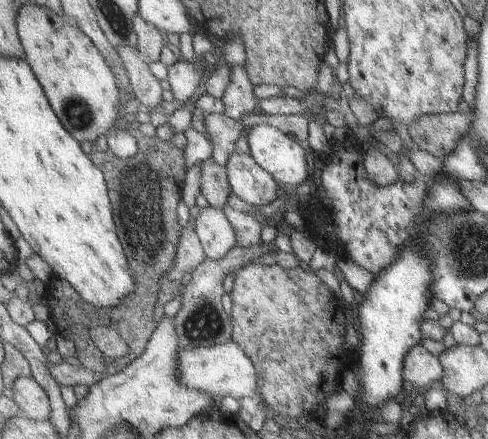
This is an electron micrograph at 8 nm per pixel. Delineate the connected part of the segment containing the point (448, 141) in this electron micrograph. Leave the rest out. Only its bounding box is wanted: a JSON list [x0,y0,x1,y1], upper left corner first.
[406,108,470,159]

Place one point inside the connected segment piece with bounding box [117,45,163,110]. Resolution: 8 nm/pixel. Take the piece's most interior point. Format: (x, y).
(146, 87)

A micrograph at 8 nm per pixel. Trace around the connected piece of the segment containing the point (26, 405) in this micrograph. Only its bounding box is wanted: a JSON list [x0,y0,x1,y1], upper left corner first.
[10,377,52,422]

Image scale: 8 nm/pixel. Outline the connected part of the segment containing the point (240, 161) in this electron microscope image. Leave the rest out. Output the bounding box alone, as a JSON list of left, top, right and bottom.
[226,152,277,206]

